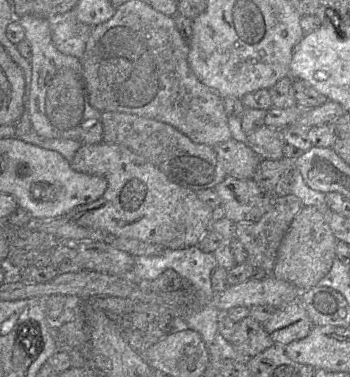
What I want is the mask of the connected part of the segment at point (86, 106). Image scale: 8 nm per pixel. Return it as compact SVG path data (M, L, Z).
M22 16L17 18L25 32L25 40L31 47L31 82L28 100L28 114L32 131L44 138L71 139L81 144L103 142L101 112L91 106L81 60L59 52L54 46L47 18Z

